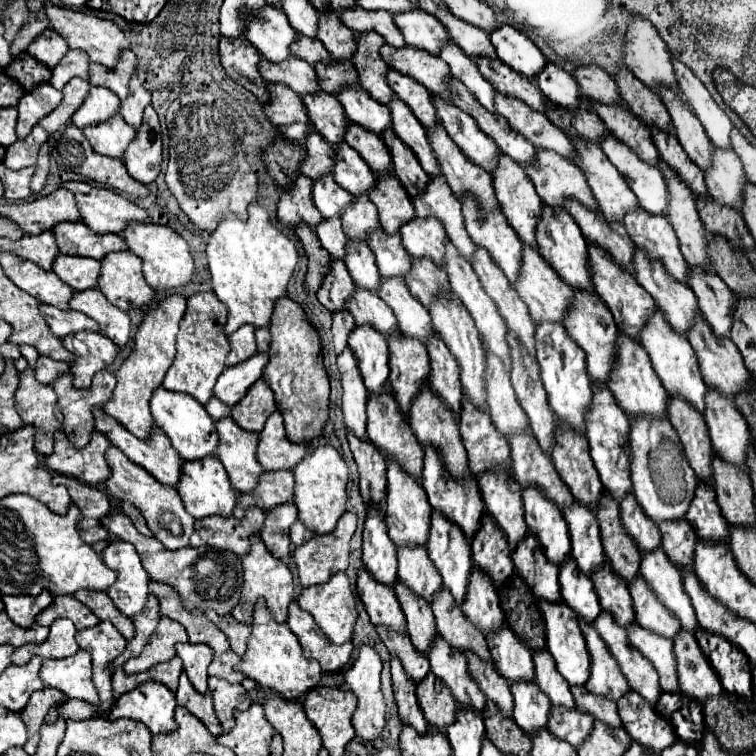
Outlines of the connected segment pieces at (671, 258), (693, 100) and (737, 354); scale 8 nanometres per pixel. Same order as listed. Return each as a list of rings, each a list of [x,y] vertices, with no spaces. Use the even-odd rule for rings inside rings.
[[[637,207],[633,215],[625,215],[623,223],[635,245],[645,249],[647,255],[659,259],[677,281],[687,281],[687,263],[679,249],[675,231],[665,215],[649,215]]]
[[[671,55],[671,59],[673,59],[673,71],[677,75],[677,85],[681,87],[683,97],[689,101],[689,105],[693,107],[701,125],[705,127],[709,139],[719,147],[729,147],[731,145],[729,143],[729,133],[733,129],[729,117],[715,103],[715,99],[705,89],[701,79],[697,79],[693,75],[693,71],[687,65],[683,65],[675,55]]]
[[[697,319],[697,327],[693,327],[693,331],[689,331],[687,339],[697,353],[705,385],[723,391],[727,397],[735,397],[735,393],[747,389],[749,371],[741,359],[741,351],[737,351],[737,345],[729,337],[721,339],[721,337],[713,335],[713,329],[709,327],[709,323],[705,323],[705,319]]]

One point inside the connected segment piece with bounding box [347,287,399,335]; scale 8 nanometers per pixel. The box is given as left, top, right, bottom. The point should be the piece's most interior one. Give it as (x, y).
(367, 308)

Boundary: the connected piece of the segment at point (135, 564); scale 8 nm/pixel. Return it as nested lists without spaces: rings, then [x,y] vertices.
[[[117,539],[107,545],[101,557],[113,571],[117,571],[117,581],[107,591],[115,607],[127,617],[137,615],[145,607],[149,595],[149,575],[141,565],[139,553],[131,543]]]

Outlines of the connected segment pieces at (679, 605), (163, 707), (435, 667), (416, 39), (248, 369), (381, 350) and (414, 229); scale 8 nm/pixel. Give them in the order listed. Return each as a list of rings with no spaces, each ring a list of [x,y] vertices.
[[[661,547],[641,557],[639,573],[665,603],[665,607],[669,607],[669,611],[679,617],[681,627],[693,633],[697,619],[693,605],[689,603],[689,595],[683,589],[683,575],[669,563],[669,559],[665,559],[665,551],[661,551]]]
[[[143,683],[133,691],[127,691],[115,701],[111,707],[109,719],[133,719],[141,721],[149,727],[153,735],[167,733],[177,727],[173,711],[175,711],[175,693],[169,691],[163,683]]]
[[[437,633],[427,657],[431,661],[431,671],[451,689],[459,707],[471,705],[475,711],[483,711],[487,699],[481,695],[477,683],[473,683],[473,677],[467,669],[467,659],[459,649],[453,651],[449,643],[445,643]]]
[[[417,9],[417,11],[403,11],[401,15],[393,15],[397,29],[403,33],[405,43],[425,49],[433,55],[439,55],[441,47],[447,41],[447,31],[433,19],[433,15]]]
[[[253,355],[247,361],[241,361],[233,367],[225,367],[225,371],[219,375],[215,387],[213,387],[213,395],[217,399],[221,399],[227,405],[235,405],[239,403],[247,389],[263,377],[263,367],[267,363],[267,355]]]
[[[355,327],[353,335],[349,335],[349,347],[359,361],[365,387],[369,391],[381,391],[389,377],[387,339],[381,339],[373,327]]]
[[[413,219],[413,223],[405,223],[401,227],[401,239],[407,253],[415,259],[427,257],[433,263],[443,263],[445,255],[445,229],[439,219]]]

